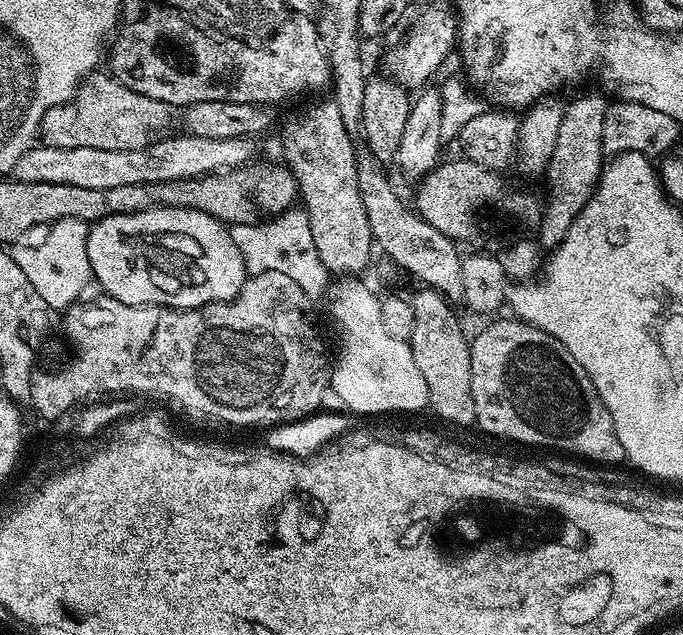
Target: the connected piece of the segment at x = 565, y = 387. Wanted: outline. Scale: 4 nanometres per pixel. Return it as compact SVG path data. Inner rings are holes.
M496 320L488 324L470 340L470 390L474 394L476 424L492 436L501 436L504 440L517 440L520 444L540 444L544 450L559 450L600 466L611 466L625 459L622 442L614 430L610 410L602 402L594 382L578 366L578 358L558 342L546 330L534 327L525 320Z

